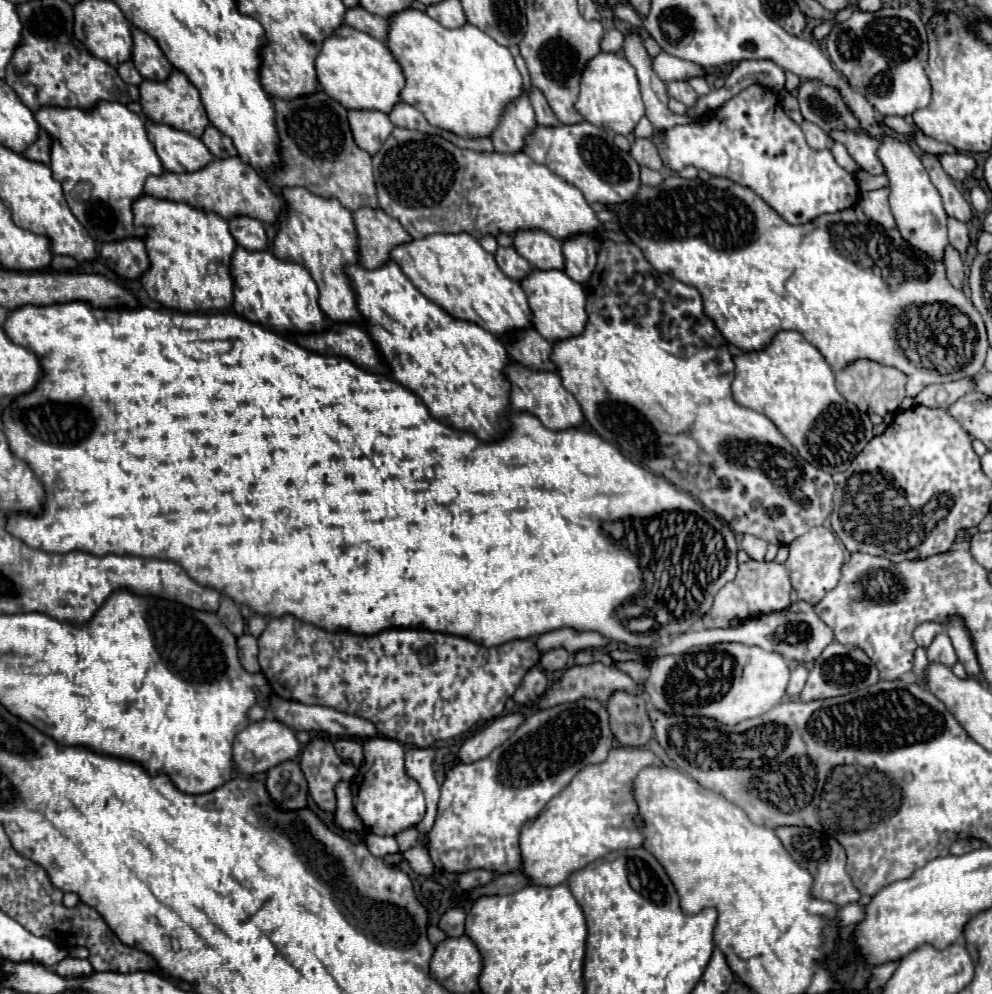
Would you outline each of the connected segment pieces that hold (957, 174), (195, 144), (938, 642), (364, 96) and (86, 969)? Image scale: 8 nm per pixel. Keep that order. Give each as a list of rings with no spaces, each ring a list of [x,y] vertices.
[[[940,154],[940,162],[942,168],[946,170],[946,174],[954,180],[966,180],[968,176],[972,176],[974,168],[976,168],[976,160],[968,154]]]
[[[150,120],[146,122],[146,132],[164,168],[170,168],[170,172],[194,172],[194,168],[202,168],[202,164],[214,160],[202,140],[188,132]]]
[[[940,632],[934,638],[934,642],[930,644],[930,648],[928,648],[928,660],[930,662],[938,662],[938,664],[946,664],[948,668],[952,668],[958,662],[954,646],[952,646],[950,638],[946,636],[946,632]]]
[[[346,24],[324,40],[316,58],[316,72],[322,90],[334,96],[346,110],[378,110],[388,114],[390,108],[400,102],[400,90],[406,84],[402,66],[390,48],[370,34]]]
[[[66,956],[62,962],[58,962],[54,966],[54,970],[62,976],[82,976],[82,974],[92,974],[92,966],[88,960],[80,960],[80,958],[70,958]]]

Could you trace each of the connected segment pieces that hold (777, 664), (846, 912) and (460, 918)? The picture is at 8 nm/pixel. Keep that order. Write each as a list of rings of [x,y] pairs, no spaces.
[[[714,644],[652,660],[652,672],[644,692],[654,710],[664,714],[706,716],[734,726],[774,708],[786,694],[788,678],[788,662],[776,652],[746,644]]]
[[[846,904],[846,906],[842,906],[840,910],[838,910],[838,920],[836,920],[836,924],[838,926],[852,926],[852,924],[856,924],[856,922],[860,922],[864,918],[864,906],[860,906],[860,904]]]
[[[460,906],[450,908],[438,922],[438,928],[446,934],[446,936],[462,936],[464,934],[464,910]]]

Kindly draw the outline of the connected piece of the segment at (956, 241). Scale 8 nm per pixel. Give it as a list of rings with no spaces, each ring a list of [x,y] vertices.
[[[948,216],[948,240],[950,240],[950,244],[952,244],[958,252],[964,254],[966,248],[968,248],[968,244],[970,244],[966,222],[954,220],[952,216]]]

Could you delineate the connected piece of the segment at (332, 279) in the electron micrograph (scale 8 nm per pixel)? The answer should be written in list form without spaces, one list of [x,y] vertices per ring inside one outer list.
[[[306,188],[280,190],[288,202],[286,220],[280,224],[280,232],[274,238],[272,254],[280,260],[302,264],[320,290],[320,308],[332,322],[362,322],[362,314],[356,308],[356,294],[344,268],[358,264],[358,234],[352,212],[342,208],[334,198],[320,198]]]

